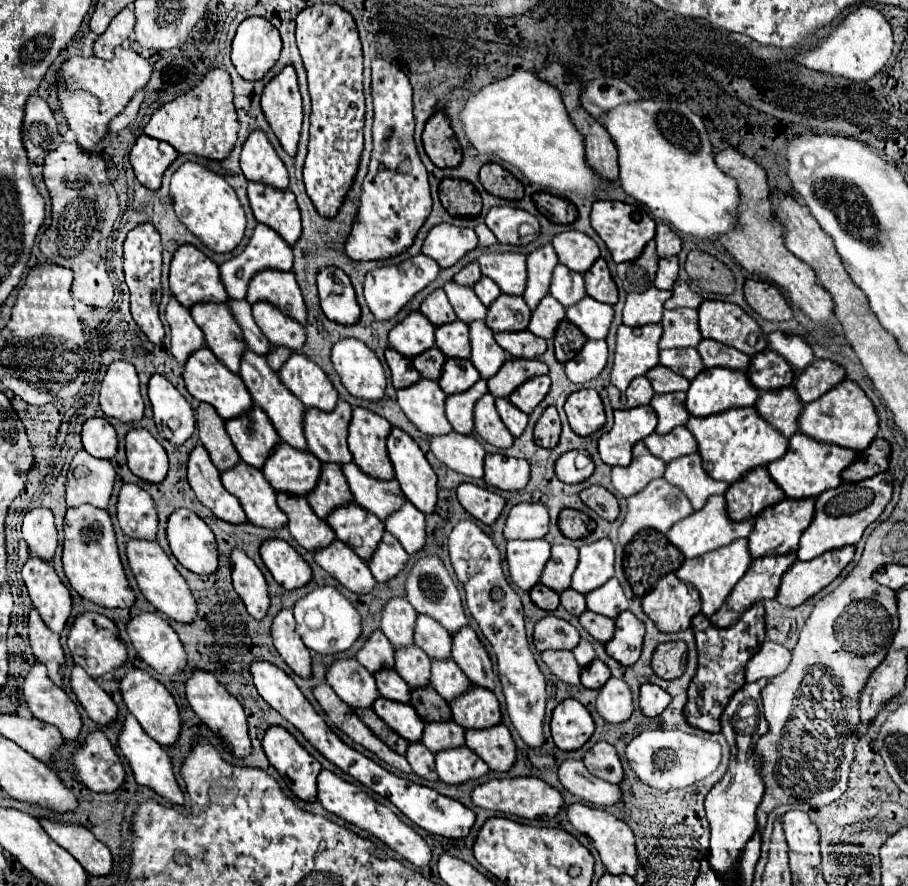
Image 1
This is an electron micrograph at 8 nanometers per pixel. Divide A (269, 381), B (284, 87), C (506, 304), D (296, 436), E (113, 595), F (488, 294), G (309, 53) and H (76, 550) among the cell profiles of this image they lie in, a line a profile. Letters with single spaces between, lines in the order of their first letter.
A D
B
C
E H
F
G

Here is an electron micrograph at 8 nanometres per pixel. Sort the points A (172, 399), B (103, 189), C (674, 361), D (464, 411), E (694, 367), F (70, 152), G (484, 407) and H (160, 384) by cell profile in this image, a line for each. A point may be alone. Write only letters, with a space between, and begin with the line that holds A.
A H
B F
C E
D
G

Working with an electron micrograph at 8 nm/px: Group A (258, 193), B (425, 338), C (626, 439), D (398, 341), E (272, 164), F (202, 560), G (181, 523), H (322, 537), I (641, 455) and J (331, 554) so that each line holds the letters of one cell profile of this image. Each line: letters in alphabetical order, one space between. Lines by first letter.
A
B D
C
E
F G
H
I
J

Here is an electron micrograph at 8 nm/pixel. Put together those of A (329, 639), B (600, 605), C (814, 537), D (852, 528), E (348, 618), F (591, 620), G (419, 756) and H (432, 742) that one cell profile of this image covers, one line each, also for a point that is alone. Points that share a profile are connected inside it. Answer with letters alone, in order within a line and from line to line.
A E
B
C D
F
G
H

